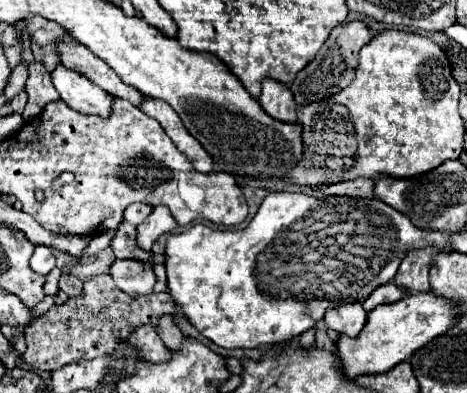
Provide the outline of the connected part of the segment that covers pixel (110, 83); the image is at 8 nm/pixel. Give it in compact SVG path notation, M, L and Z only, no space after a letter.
M72 36L62 38L58 52L60 52L60 62L66 68L84 74L90 82L94 82L96 86L100 86L108 94L124 98L138 108L140 108L140 102L144 102L144 96L136 88L126 86L104 60L100 60L96 54L92 54L86 46L78 44Z

